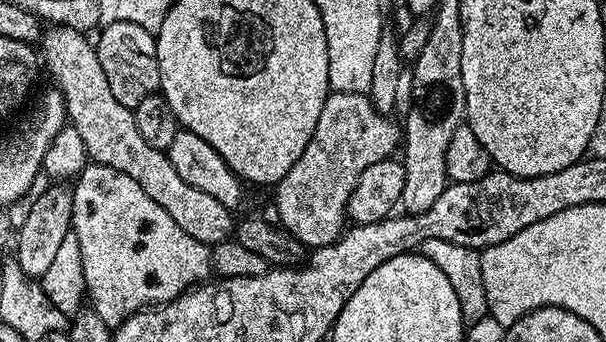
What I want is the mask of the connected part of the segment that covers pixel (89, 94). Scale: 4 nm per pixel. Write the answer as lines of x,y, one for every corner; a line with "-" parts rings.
52,25
42,33
42,61
48,64
48,73
53,77
55,88
64,97
64,108
67,120
82,135
82,143
86,147
89,158
97,165
114,167
114,171
122,171
122,175
130,175
186,235
194,235
196,241
209,247
219,241
227,241
234,233
233,210
222,207
218,199
206,195
206,191
198,191
198,187
190,187
174,171
167,152
150,147
142,139
141,132
135,123
133,110
122,107
118,99
110,91
110,83
106,83
106,74
99,62
97,46
88,42
83,32
65,25

